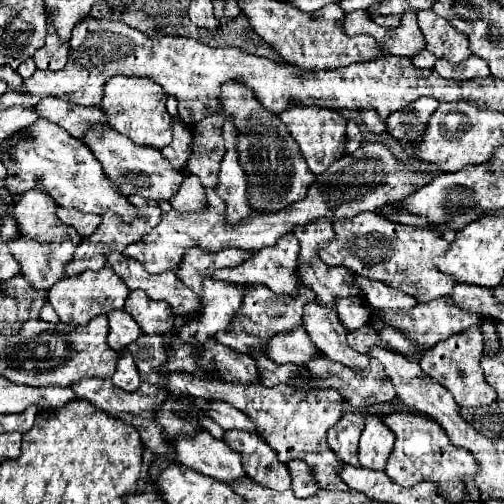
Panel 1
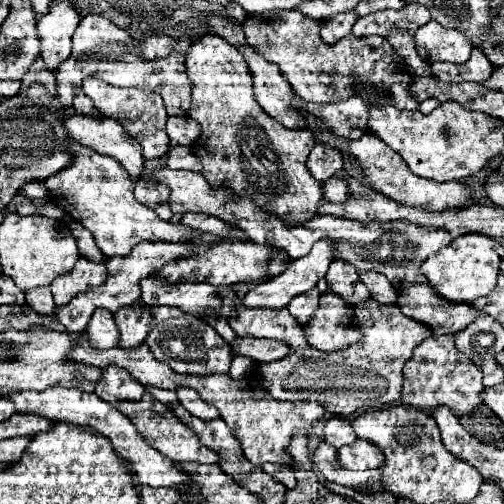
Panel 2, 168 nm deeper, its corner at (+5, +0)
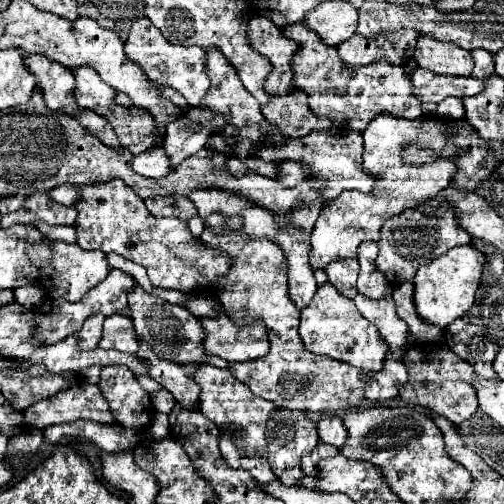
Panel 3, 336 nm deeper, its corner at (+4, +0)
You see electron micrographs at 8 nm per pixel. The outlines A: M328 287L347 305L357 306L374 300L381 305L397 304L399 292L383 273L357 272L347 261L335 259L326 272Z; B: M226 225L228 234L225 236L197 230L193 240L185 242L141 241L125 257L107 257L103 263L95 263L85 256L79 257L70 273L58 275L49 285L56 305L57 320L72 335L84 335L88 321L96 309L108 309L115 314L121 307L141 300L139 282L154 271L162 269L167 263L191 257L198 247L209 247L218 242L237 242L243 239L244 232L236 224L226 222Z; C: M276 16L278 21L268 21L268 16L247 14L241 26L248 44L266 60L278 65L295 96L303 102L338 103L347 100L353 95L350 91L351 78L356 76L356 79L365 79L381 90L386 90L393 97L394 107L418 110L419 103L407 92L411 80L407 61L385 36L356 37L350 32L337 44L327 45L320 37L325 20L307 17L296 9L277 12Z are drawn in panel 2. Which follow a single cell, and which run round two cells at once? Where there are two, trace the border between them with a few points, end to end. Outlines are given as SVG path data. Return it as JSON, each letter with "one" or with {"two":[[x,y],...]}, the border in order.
{"A":{"two":[[359,272],[359,280],[368,290],[371,299]]},"B":{"two":[[105,262],[107,276],[102,284],[80,292],[68,304],[56,308]]},"C":"one"}

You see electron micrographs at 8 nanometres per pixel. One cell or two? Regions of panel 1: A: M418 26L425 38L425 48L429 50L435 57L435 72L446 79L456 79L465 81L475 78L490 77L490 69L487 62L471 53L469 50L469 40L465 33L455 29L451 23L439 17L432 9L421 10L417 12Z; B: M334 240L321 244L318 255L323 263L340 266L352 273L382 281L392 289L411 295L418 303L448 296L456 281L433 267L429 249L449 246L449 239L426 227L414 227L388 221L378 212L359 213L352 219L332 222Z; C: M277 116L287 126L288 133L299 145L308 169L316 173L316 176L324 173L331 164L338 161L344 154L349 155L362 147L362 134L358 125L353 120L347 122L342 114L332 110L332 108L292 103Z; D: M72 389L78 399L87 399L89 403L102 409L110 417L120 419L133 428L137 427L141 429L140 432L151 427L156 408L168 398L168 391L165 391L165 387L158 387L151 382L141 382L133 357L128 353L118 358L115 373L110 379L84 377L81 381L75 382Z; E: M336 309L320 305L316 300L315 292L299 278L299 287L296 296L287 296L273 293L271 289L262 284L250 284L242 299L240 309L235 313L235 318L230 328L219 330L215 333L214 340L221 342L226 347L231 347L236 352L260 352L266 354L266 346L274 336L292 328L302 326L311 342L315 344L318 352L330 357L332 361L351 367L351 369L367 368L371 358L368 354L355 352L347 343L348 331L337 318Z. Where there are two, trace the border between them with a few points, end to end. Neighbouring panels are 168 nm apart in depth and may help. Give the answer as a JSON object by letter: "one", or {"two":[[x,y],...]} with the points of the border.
{"A":{"two":[[471,55],[458,62],[452,62],[442,57],[438,58]]},"B":"one","C":{"two":[[347,122],[343,146],[344,153]]},"D":{"two":[[110,379],[116,386],[129,392],[135,391],[142,382]]},"E":{"two":[[315,300],[311,300],[302,309],[302,325]]}}

